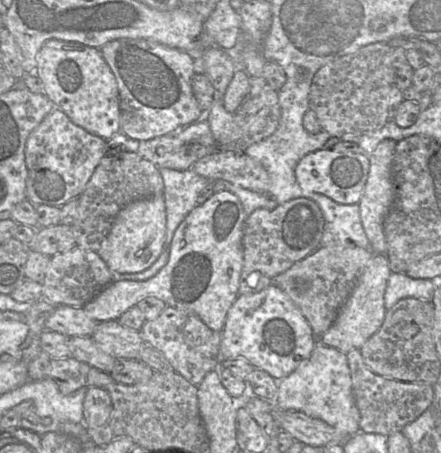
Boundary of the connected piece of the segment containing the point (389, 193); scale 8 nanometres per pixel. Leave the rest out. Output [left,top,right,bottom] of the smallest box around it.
[358,139,396,255]

